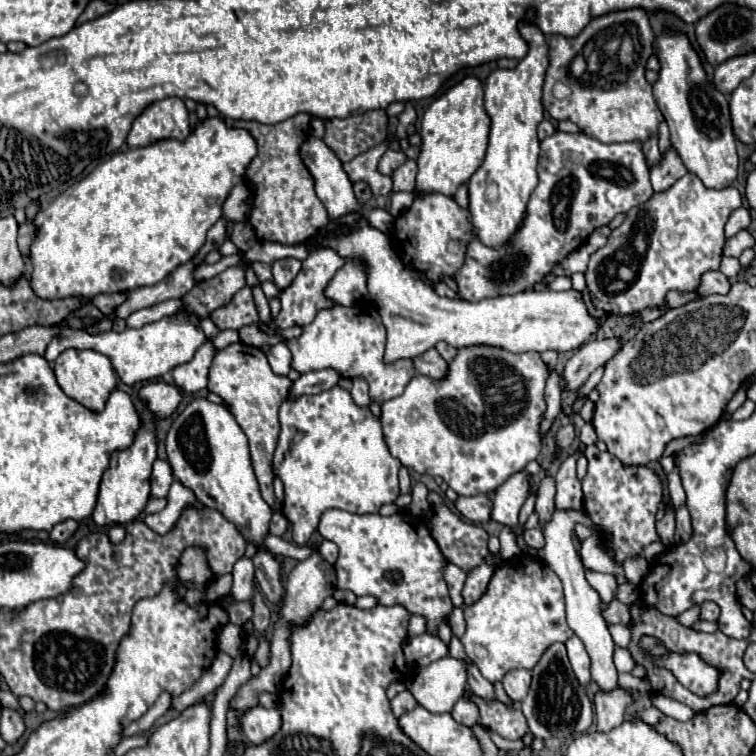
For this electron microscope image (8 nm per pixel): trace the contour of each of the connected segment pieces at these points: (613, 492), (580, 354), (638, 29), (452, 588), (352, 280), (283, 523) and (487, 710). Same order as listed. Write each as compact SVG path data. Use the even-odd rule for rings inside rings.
M588 446L584 456L588 458L588 474L582 482L584 514L608 536L608 544L614 548L614 560L622 566L626 560L642 556L644 546L660 542L654 520L662 504L662 480L652 468L626 466L614 454L600 452L596 446Z
M598 338L582 344L564 368L564 378L570 390L578 390L582 382L600 366L604 366L618 350L622 342L618 338Z
M626 8L626 10L614 10L602 16L594 16L586 24L586 28L574 38L566 38L562 34L550 36L548 40L550 66L546 70L544 94L542 94L544 108L550 112L554 120L570 120L578 124L584 134L600 142L632 142L632 140L644 142L648 136L658 132L658 124L662 122L662 114L652 96L652 86L644 78L646 60L652 56L652 42L654 42L654 32L652 32L648 14L642 8ZM604 28L612 28L612 44L614 48L620 48L620 54L618 54L620 72L618 70L614 72L612 76L614 80L610 80L610 86L606 88L586 88L580 80L576 80L570 74L570 62L584 48L584 44L592 40L592 36L596 36ZM558 80L570 86L572 94L568 98L562 98L562 100L554 98L552 88Z
M446 564L446 570L444 570L444 580L448 584L448 592L450 592L450 598L454 602L454 606L462 606L462 596L460 596L460 590L464 586L464 580L466 580L466 572L454 564Z
M346 262L326 288L326 296L336 300L340 306L352 306L370 298L366 290L366 274L358 262Z
M274 512L272 520L270 520L270 532L274 536L282 536L286 532L286 528L288 528L288 520L280 512Z
M470 694L470 698L480 708L480 722L484 726L488 726L492 732L500 734L502 738L516 740L516 738L522 738L528 732L526 718L520 710L512 710L506 704L498 702L498 700L488 704L488 702L484 702L482 698L478 698L474 694Z

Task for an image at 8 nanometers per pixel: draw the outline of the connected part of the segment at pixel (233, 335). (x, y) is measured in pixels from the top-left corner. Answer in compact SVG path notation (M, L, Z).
M222 330L222 332L212 340L212 344L214 344L218 350L220 350L220 348L226 348L226 346L230 346L230 344L234 344L234 342L240 342L236 330Z

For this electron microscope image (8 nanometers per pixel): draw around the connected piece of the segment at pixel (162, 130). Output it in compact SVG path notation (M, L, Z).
M164 98L160 102L150 104L132 124L132 130L128 134L128 146L130 148L142 148L148 144L154 144L158 140L186 140L190 136L190 122L188 122L188 110L180 98Z

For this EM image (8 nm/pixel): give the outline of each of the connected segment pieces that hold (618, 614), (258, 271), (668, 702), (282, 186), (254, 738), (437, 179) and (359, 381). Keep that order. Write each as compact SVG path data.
M612 598L612 602L602 602L600 606L602 610L602 618L606 622L606 626L612 626L612 624L628 624L630 622L630 610L626 604L618 602L616 598Z
M255 262L252 263L252 268L261 283L273 280L271 265L262 262Z
M662 694L650 696L650 702L652 702L656 708L660 708L666 716L676 718L676 720L690 720L690 718L694 716L694 712L692 712L686 704L674 702L674 698L666 698L666 696L662 696Z
M296 114L280 124L266 126L260 122L232 122L232 128L244 128L252 134L258 144L258 154L246 168L246 180L254 188L254 206L250 214L250 224L260 240L298 244L298 240L310 238L318 228L326 226L328 214L324 204L314 192L314 182L308 168L302 164L298 150L308 136L310 116Z
M252 706L250 710L244 710L240 714L242 734L252 742L260 744L274 736L280 728L280 710L278 708L264 708L264 706Z
M464 76L438 96L426 110L420 126L422 150L418 156L418 192L440 192L452 196L456 188L470 180L482 164L488 146L492 120L484 108L484 88L476 76Z
M354 378L352 382L354 382L354 386L352 386L350 394L352 394L354 402L356 402L358 406L368 406L370 396L368 396L368 384L366 384L366 380L364 380L364 378Z

